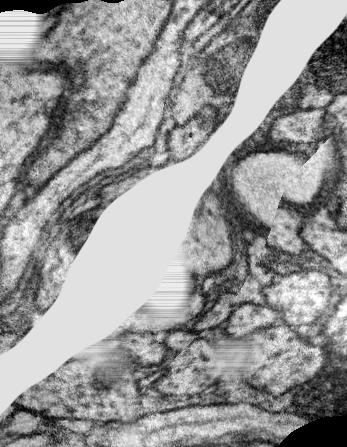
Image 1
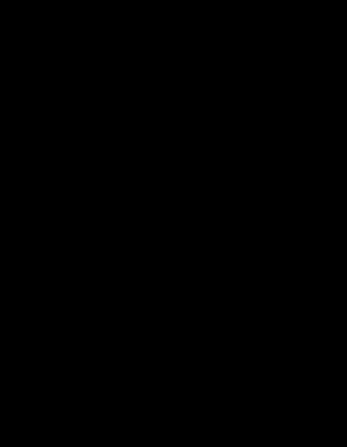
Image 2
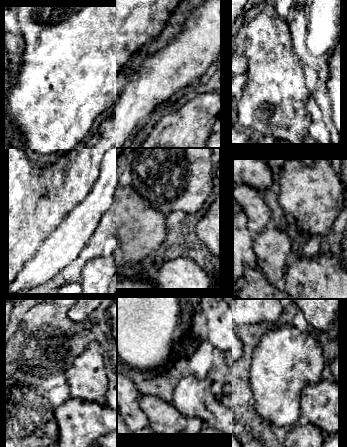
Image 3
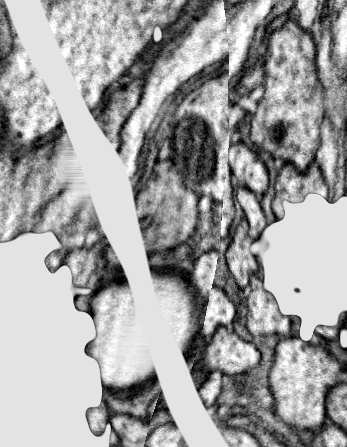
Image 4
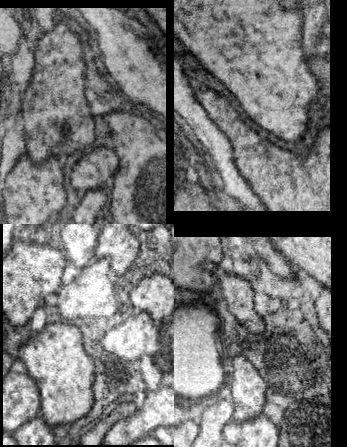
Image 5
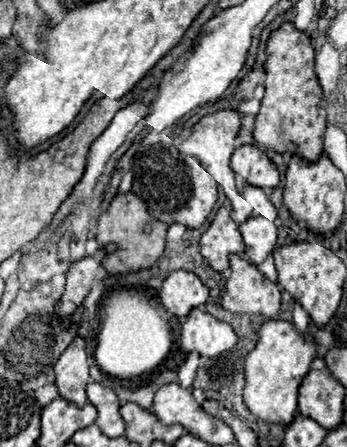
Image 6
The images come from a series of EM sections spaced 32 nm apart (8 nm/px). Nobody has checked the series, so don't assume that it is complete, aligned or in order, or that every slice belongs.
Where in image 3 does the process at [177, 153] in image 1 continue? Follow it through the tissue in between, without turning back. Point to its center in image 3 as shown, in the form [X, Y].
[97, 273]

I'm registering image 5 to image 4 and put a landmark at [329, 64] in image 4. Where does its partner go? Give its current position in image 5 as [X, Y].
[20, 63]

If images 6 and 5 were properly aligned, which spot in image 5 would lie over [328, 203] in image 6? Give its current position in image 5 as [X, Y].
[21, 206]

